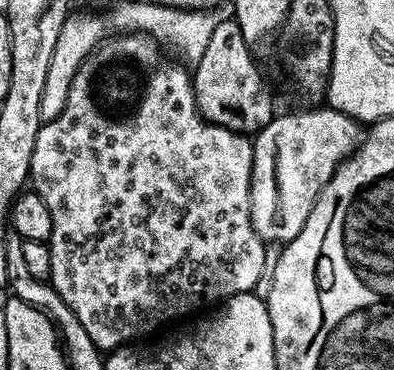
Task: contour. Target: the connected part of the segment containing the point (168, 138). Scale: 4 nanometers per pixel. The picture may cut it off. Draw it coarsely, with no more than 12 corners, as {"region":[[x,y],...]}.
{"region":[[145,32],[96,45],[29,183],[106,354],[255,291],[251,137]]}

